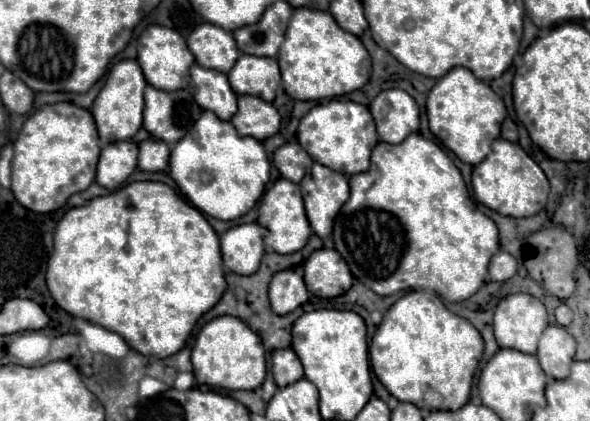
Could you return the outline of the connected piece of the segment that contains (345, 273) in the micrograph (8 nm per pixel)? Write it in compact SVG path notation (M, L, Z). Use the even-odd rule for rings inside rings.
M335 248L315 250L303 264L305 286L319 298L335 298L351 288L353 276Z

